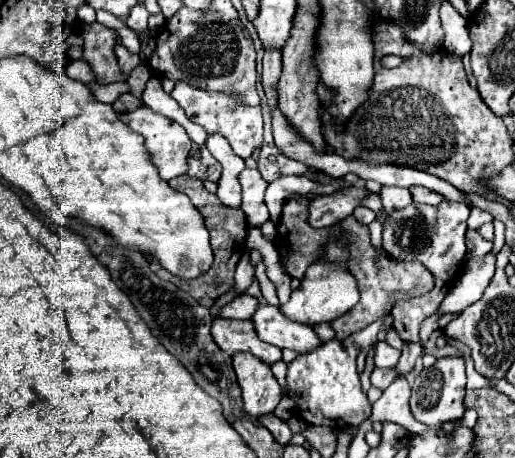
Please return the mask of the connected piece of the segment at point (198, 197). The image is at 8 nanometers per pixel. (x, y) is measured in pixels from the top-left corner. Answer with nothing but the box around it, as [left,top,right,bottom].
[145,175,247,307]

